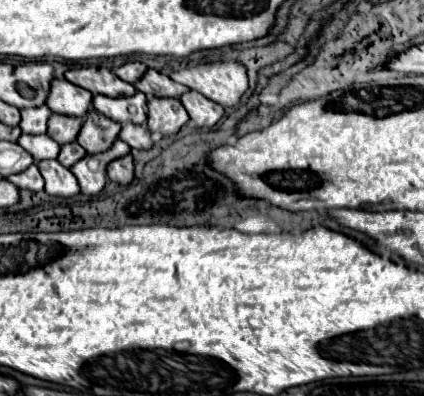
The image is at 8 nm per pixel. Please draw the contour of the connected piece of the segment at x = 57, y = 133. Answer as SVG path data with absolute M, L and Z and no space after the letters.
M52 114L48 120L48 136L58 144L74 142L78 138L78 132L82 130L82 124L84 124L84 118Z

